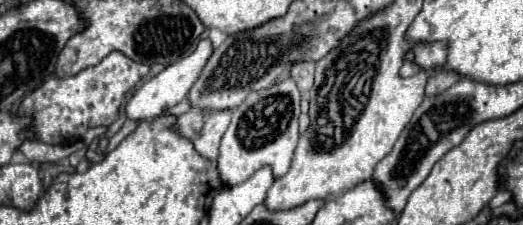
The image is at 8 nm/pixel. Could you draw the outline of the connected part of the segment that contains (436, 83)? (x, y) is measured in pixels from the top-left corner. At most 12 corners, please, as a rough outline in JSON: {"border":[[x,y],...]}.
{"border":[[436,73],[426,83],[426,95],[438,95],[454,85],[456,73]]}

